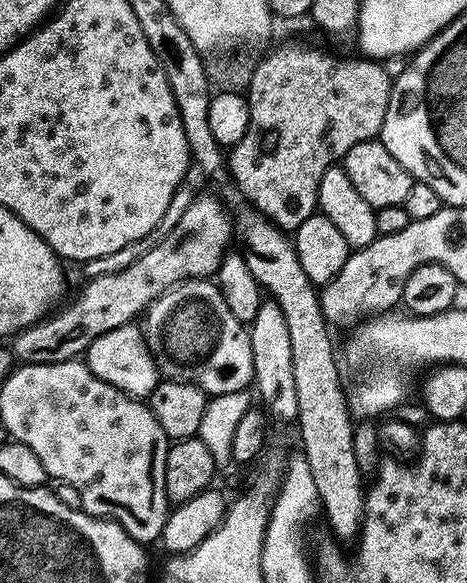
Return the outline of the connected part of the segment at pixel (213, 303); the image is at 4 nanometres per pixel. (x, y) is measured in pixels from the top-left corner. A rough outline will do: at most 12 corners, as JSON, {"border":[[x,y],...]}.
{"border":[[215,279],[183,280],[142,331],[161,377],[253,383],[249,329]]}

